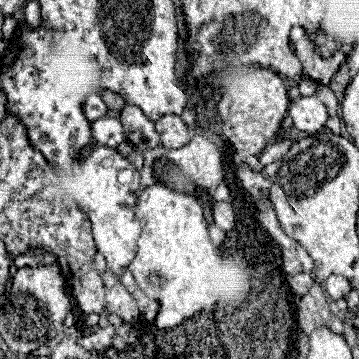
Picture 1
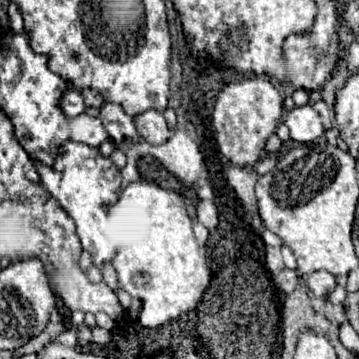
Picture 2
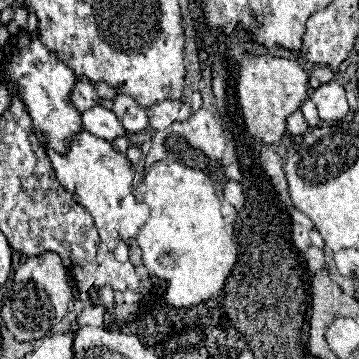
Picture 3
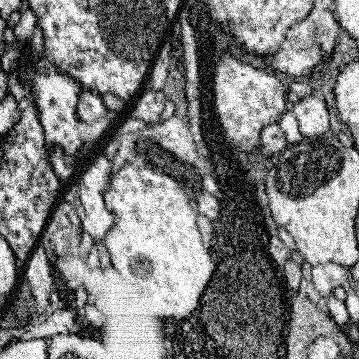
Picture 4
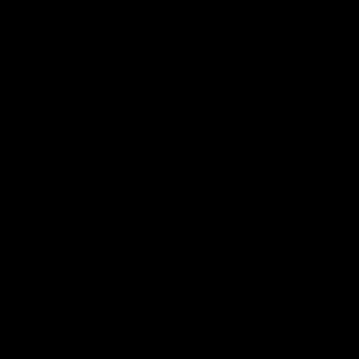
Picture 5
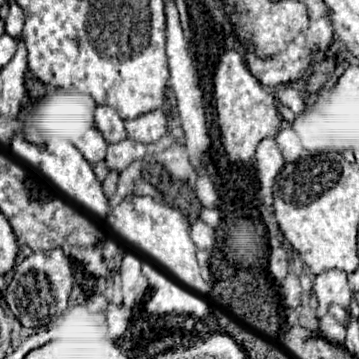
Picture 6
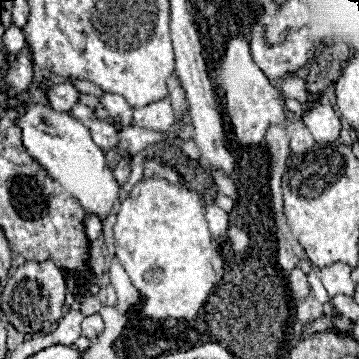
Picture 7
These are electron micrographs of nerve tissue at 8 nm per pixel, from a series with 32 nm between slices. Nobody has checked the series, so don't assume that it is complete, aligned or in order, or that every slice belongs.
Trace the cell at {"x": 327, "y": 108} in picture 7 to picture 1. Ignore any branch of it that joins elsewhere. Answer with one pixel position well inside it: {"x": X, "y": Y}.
{"x": 310, "y": 115}

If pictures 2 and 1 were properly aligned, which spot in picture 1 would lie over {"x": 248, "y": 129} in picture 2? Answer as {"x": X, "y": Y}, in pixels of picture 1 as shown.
{"x": 254, "y": 119}

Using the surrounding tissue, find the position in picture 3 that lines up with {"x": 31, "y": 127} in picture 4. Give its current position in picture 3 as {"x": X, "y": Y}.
{"x": 22, "y": 117}

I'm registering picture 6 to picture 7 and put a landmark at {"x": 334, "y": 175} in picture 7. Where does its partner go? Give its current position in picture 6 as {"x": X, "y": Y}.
{"x": 330, "y": 180}

